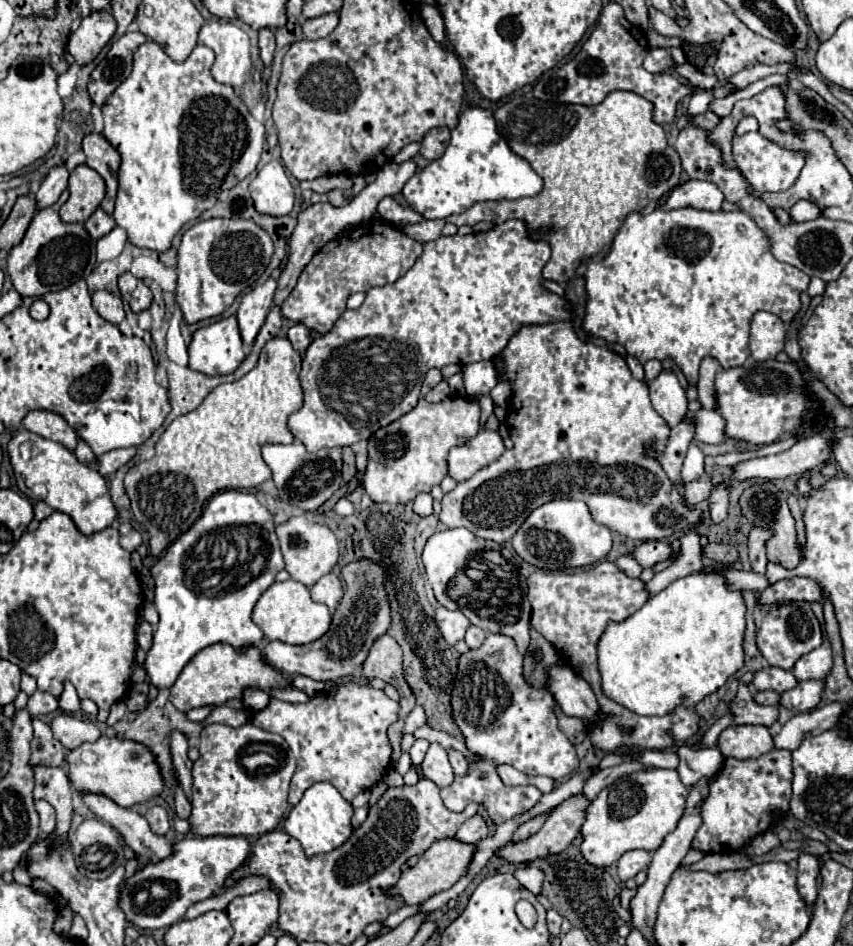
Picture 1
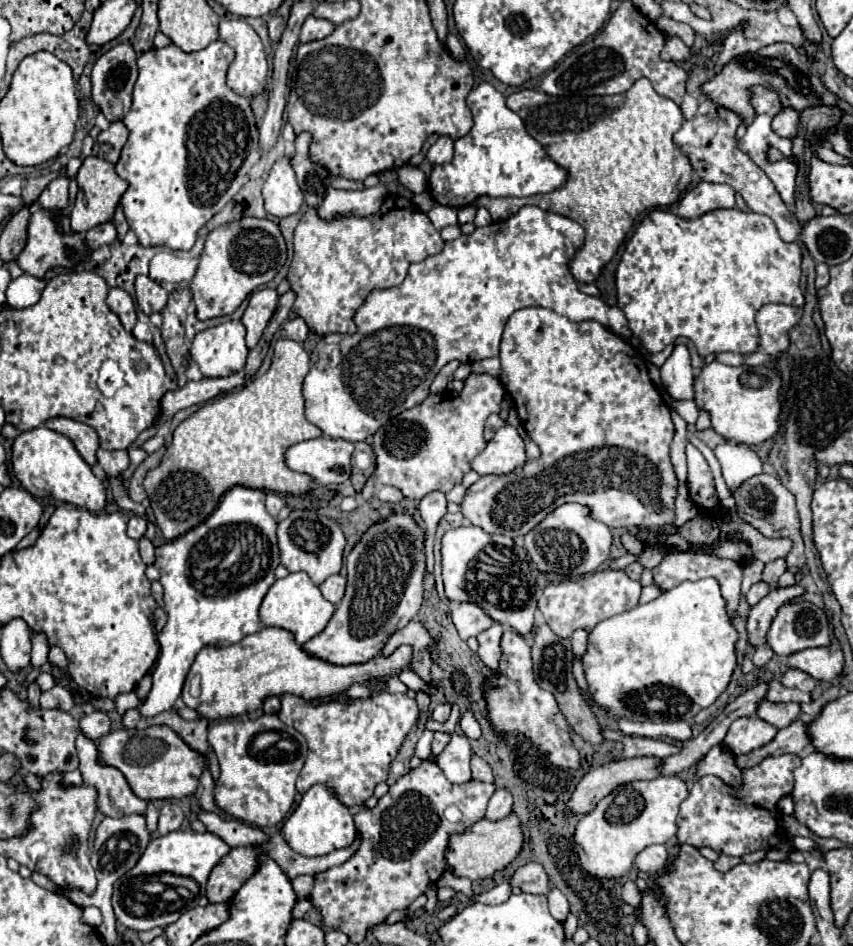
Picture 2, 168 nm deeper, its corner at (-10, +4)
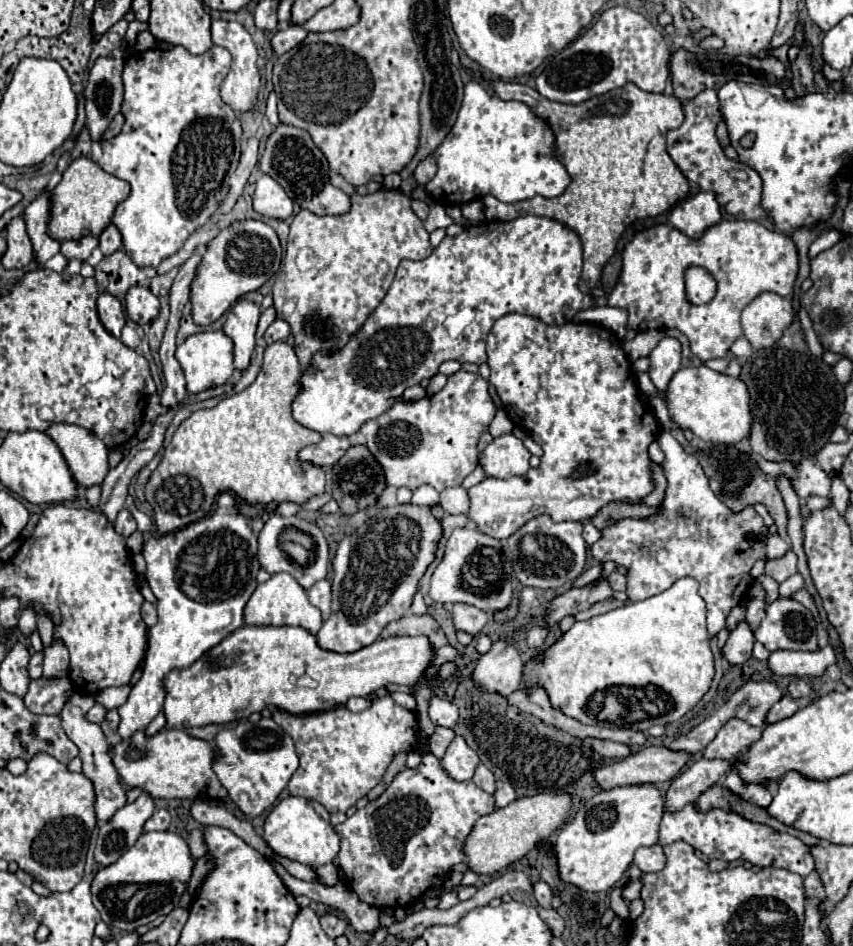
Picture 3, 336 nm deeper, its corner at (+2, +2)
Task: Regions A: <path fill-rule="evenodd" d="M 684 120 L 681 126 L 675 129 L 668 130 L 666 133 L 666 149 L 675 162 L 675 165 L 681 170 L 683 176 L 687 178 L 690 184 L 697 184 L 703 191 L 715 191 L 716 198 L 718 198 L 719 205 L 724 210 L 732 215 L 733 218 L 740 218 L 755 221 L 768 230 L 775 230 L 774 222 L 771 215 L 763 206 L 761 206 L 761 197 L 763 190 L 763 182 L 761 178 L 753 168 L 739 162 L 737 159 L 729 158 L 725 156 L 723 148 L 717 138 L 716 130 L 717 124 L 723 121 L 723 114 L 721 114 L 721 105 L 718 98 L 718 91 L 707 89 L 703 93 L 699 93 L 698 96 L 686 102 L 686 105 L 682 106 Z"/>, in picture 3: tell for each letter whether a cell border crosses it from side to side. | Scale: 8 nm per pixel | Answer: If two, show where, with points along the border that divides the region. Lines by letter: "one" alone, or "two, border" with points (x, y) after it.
A: one

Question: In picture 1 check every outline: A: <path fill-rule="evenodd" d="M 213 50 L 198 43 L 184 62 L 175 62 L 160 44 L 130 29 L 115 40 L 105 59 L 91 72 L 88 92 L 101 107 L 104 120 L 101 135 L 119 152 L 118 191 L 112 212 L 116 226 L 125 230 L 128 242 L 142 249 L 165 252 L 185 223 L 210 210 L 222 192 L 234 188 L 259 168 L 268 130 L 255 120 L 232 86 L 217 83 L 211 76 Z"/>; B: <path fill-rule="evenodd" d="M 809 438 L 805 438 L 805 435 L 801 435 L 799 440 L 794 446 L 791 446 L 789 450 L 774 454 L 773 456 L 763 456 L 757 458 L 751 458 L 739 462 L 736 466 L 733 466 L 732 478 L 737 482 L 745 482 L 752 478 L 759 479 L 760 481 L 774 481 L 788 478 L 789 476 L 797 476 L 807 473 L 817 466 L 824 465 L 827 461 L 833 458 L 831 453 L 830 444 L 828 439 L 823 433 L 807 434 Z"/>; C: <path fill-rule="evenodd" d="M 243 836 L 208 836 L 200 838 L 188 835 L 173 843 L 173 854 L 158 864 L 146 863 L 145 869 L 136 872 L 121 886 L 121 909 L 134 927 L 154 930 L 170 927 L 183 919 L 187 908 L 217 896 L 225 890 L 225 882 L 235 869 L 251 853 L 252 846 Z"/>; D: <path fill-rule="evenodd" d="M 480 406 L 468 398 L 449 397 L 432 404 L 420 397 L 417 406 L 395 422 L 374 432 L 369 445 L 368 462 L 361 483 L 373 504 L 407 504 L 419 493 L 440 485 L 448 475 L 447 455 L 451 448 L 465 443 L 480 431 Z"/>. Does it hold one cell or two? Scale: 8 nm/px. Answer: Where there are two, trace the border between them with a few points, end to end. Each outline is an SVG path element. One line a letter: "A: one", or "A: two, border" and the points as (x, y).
A: two, border (146, 40), (133, 54), (130, 73), (104, 100), (101, 107)
B: one
C: one
D: one

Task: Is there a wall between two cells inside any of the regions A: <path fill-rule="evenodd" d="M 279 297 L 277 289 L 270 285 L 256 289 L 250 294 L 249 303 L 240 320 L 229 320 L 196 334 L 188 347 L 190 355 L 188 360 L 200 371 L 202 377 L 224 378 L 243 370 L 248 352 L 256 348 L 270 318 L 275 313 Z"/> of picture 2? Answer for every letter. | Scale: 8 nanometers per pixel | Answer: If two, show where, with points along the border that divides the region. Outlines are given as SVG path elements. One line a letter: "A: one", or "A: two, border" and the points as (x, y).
A: two, border (240, 320), (245, 328), (245, 345), (250, 350)

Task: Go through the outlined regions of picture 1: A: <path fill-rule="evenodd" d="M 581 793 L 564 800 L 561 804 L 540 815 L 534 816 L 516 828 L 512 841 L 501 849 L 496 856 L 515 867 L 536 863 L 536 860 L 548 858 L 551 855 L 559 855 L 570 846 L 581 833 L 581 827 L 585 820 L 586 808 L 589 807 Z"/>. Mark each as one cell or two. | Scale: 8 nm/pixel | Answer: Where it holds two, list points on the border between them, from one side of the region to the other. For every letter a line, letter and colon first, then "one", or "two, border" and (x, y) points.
A: two, border (553, 809), (534, 833), (524, 839), (512, 841)

